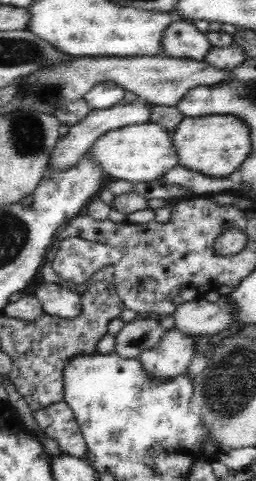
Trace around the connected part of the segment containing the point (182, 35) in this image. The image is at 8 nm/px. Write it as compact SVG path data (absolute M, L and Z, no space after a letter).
M176 21L168 24L162 32L160 49L162 56L202 61L211 46L206 35L188 21Z

